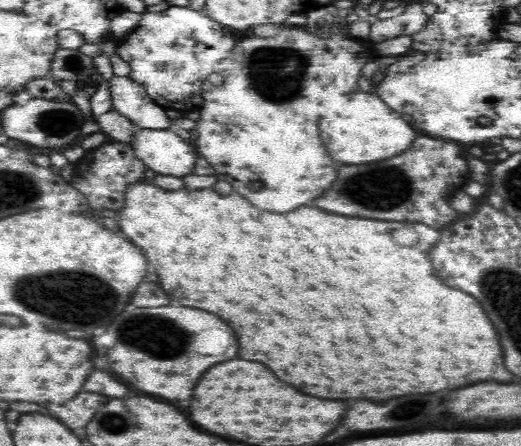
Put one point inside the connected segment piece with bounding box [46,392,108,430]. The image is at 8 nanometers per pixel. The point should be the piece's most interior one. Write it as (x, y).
(80, 410)

